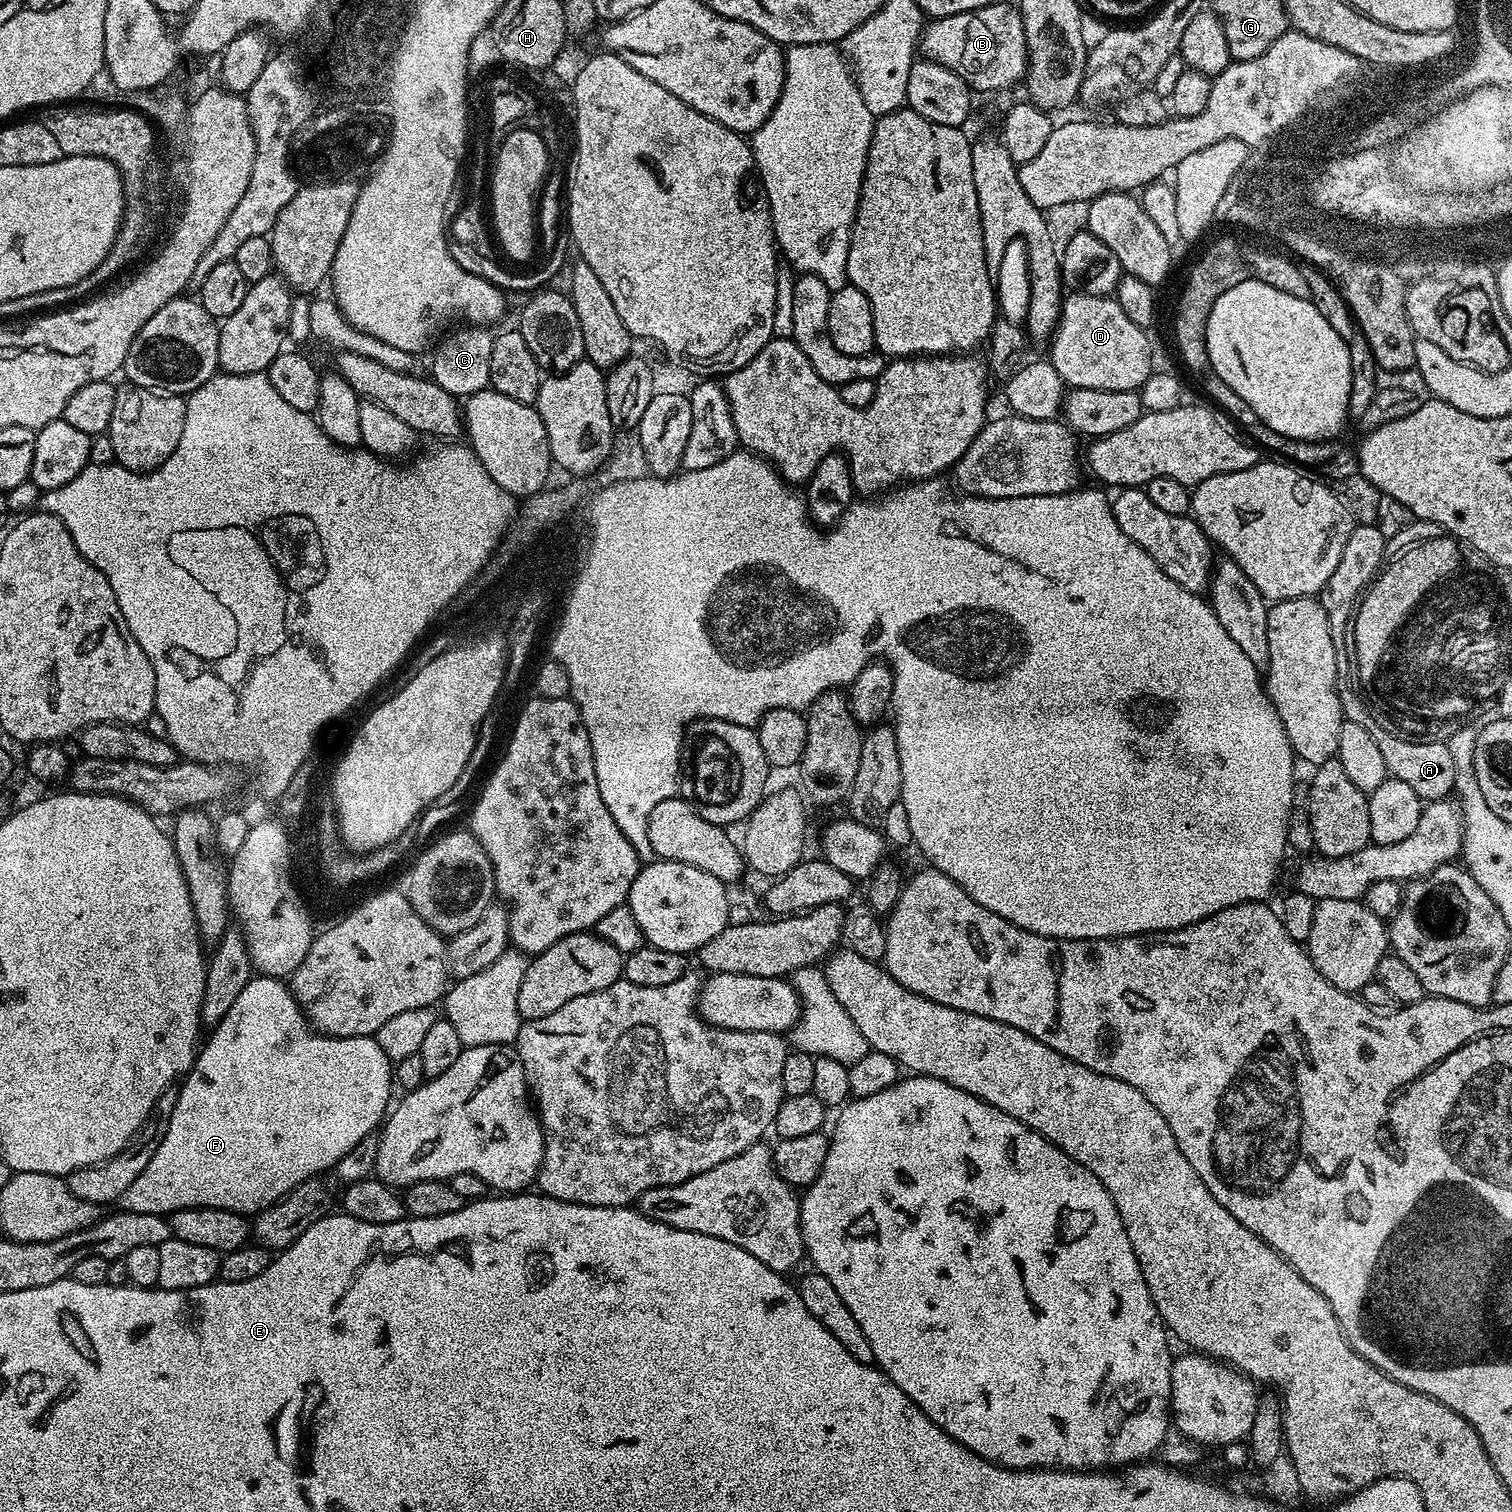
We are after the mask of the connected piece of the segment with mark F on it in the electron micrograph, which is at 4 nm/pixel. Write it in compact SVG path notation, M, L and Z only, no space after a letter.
M253 975L248 985L234 998L234 1006L226 1010L226 1018L222 1018L216 1027L207 1033L208 1041L203 1041L197 1051L191 1068L188 1069L176 1093L176 1105L170 1114L170 1122L164 1131L158 1150L154 1150L154 1158L146 1162L146 1170L126 1186L126 1190L118 1201L119 1207L134 1214L158 1214L167 1217L169 1214L183 1208L221 1208L241 1214L255 1214L264 1211L276 1201L287 1196L299 1184L319 1177L320 1172L335 1169L336 1163L343 1156L350 1154L362 1140L371 1135L382 1124L382 1119L389 1111L388 1099L394 1093L394 1064L382 1052L375 1038L370 1036L338 1036L330 1037L323 1034L313 1034L302 1019L301 1009L292 997L289 985L283 979L275 976Z

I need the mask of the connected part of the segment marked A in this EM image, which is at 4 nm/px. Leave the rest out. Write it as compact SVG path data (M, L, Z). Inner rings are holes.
M1356 524L1350 538L1346 538L1346 547L1342 549L1342 558L1338 558L1338 566L1334 566L1334 574L1326 578L1326 586L1318 594L1322 610L1326 610L1326 618L1330 622L1330 638L1334 638L1334 646L1337 648L1336 689L1340 691L1340 705L1345 717L1358 722L1358 726L1363 726L1373 736L1374 742L1378 742L1378 750L1382 753L1382 759L1386 761L1389 777L1398 782L1406 782L1406 786L1411 786L1414 794L1418 794L1422 802L1442 800L1451 797L1456 786L1454 757L1450 755L1447 743L1406 742L1402 738L1397 738L1394 734L1390 734L1387 723L1379 724L1372 717L1371 710L1364 705L1363 698L1356 693L1354 660L1348 649L1350 621L1353 619L1354 609L1362 593L1381 571L1385 563L1384 556L1386 557L1386 537L1382 534L1382 530L1375 524Z

